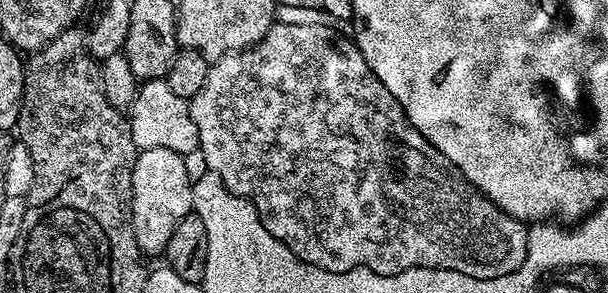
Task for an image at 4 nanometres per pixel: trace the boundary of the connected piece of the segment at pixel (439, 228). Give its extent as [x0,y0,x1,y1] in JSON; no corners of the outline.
[188,23,504,277]

